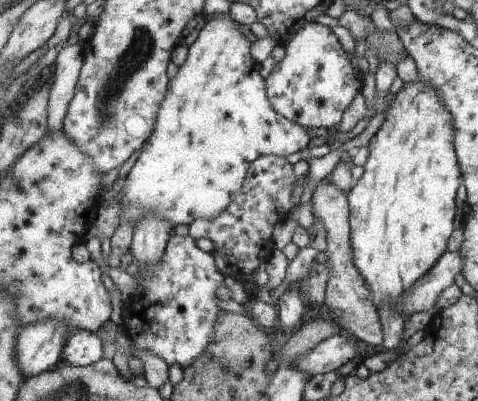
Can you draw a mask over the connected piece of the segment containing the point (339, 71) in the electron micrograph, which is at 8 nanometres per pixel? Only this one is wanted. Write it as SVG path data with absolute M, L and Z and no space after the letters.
M312 22L284 45L285 55L275 63L265 79L270 103L280 115L307 127L333 129L342 121L344 111L354 101L363 86L363 78L357 68L352 68L350 57L334 31L326 25Z

